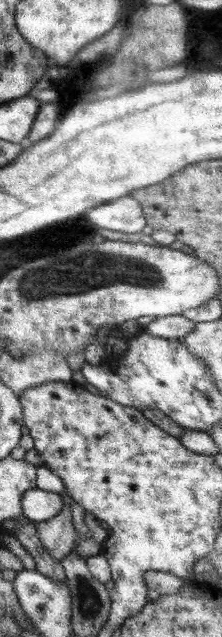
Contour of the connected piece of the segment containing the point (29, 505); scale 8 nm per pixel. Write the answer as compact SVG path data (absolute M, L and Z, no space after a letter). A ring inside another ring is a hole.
M31 488L21 498L21 509L28 520L43 523L53 518L59 510L63 510L63 498L55 492L47 492L40 488Z

